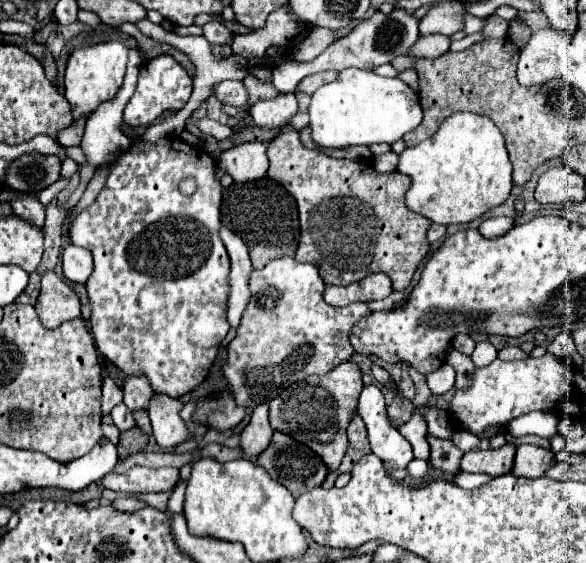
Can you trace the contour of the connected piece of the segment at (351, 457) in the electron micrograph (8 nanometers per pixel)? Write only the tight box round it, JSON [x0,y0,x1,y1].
[324,411,370,487]

